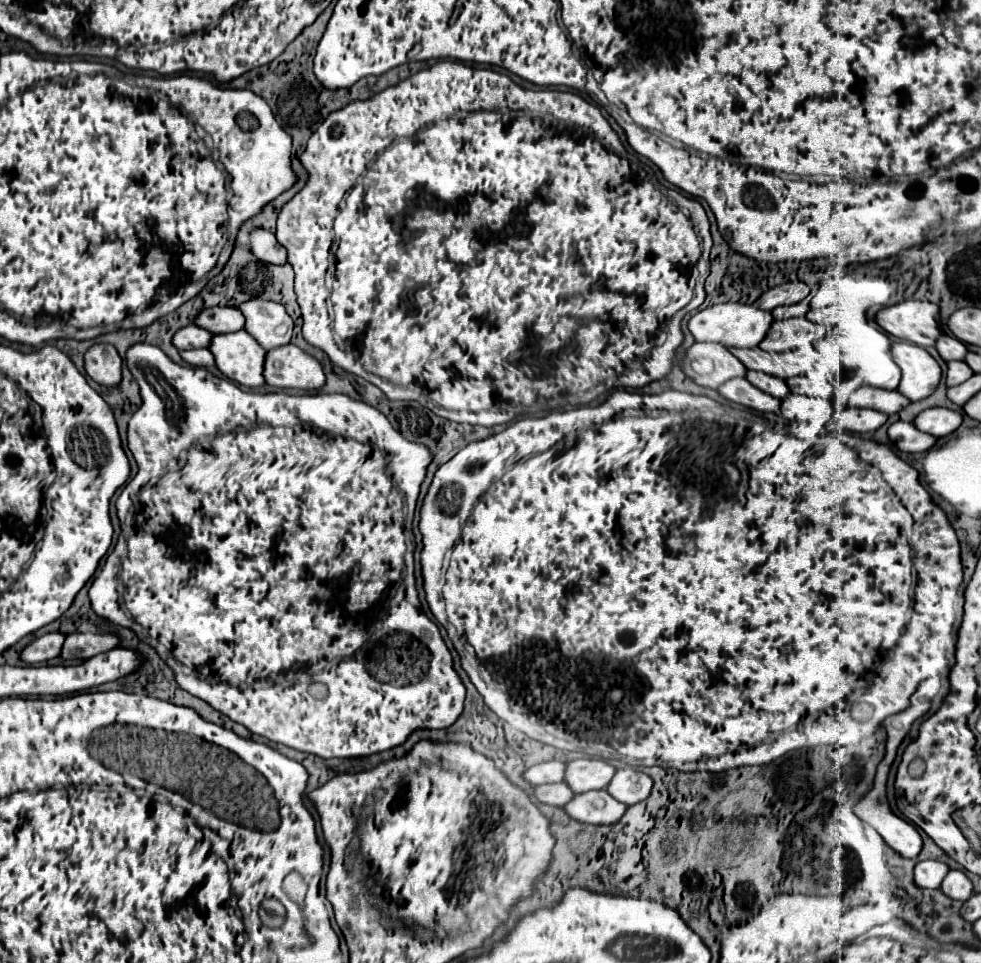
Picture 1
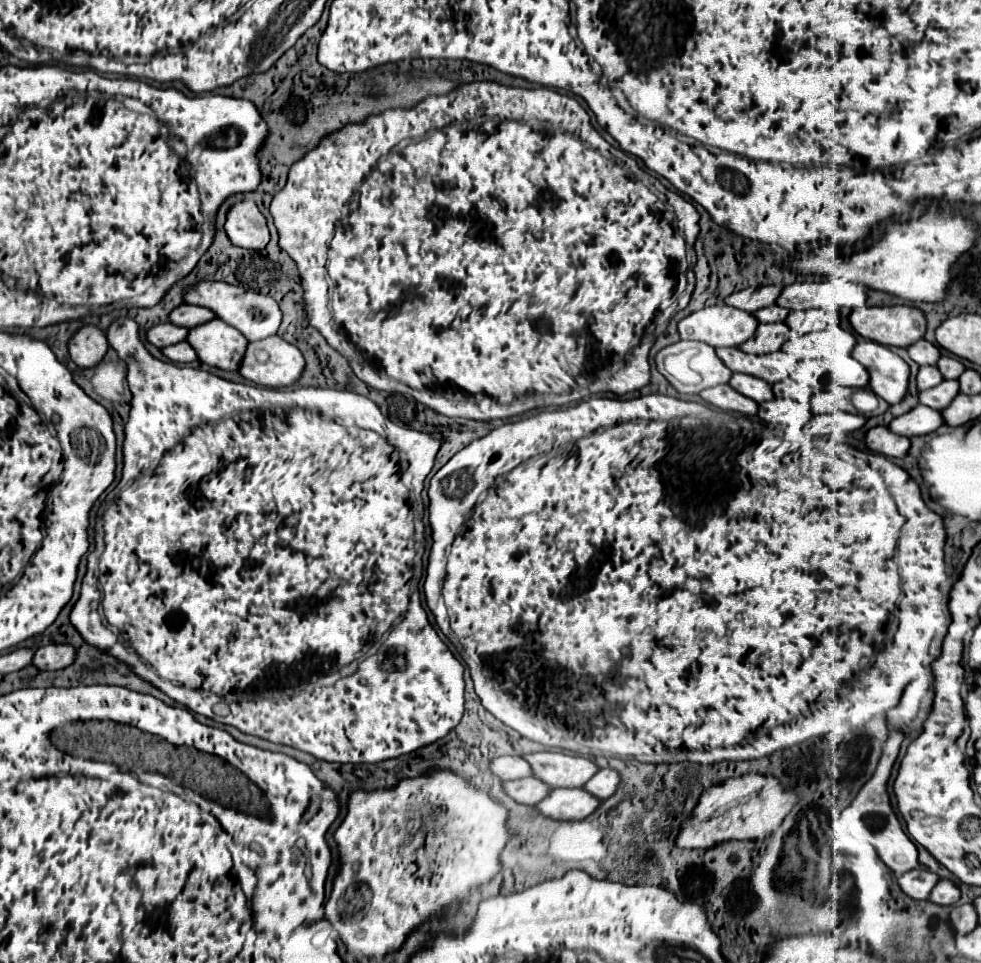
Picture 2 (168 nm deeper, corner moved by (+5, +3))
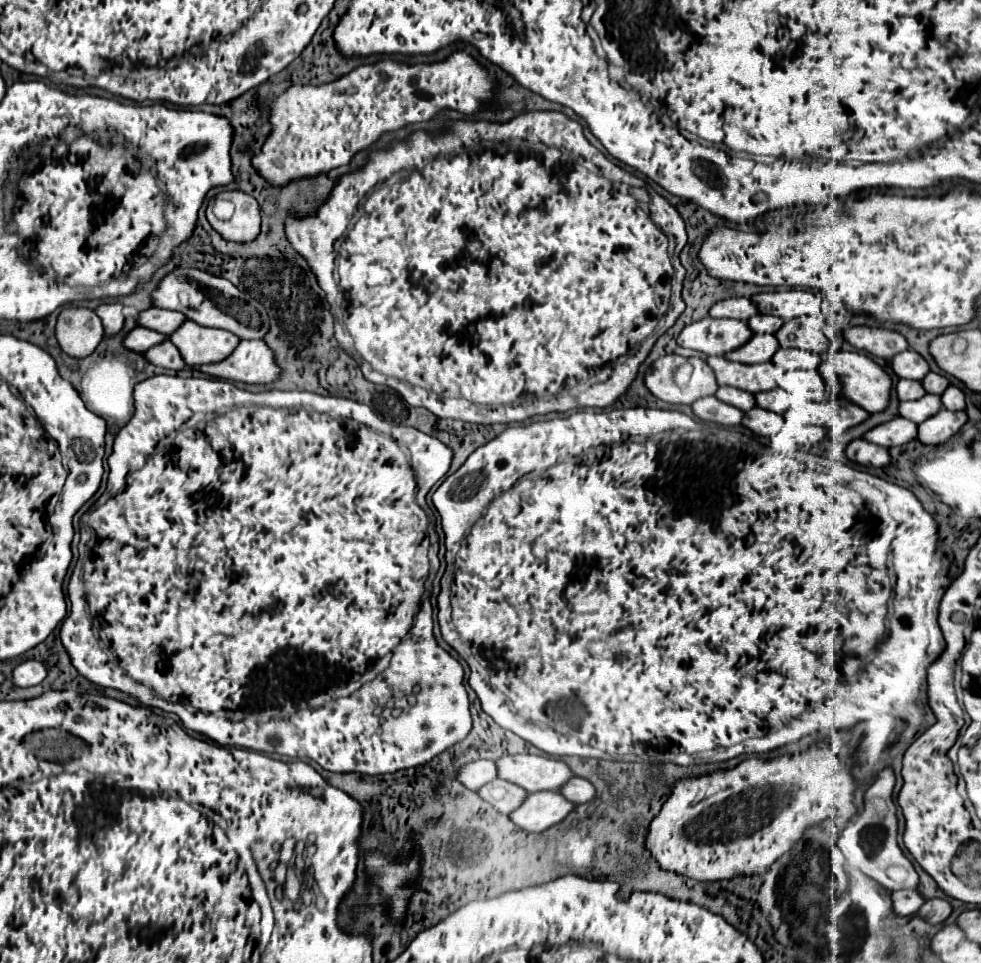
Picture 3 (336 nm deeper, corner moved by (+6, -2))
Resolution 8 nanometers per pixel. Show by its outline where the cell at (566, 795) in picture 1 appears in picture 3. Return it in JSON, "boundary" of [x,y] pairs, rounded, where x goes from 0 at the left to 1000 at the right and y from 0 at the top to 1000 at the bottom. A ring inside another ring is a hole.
{"boundary":[[[506,810],[491,816],[487,825],[512,845],[522,845],[522,841],[526,841],[526,837],[530,837],[530,833],[534,833],[534,829],[538,827],[538,822],[532,816],[514,810]]]}

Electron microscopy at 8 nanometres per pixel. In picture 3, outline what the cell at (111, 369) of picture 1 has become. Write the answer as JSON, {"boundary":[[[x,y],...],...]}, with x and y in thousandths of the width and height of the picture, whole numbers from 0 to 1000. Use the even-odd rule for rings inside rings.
{"boundary":[[[65,320],[57,336],[57,353],[73,372],[92,370],[104,355],[106,343],[102,330],[90,320]]]}

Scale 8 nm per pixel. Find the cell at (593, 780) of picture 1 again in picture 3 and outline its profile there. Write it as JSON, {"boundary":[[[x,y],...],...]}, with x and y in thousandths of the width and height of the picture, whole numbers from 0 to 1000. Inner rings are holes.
{"boundary":[[[524,783],[506,789],[508,806],[520,810],[538,822],[571,820],[579,810],[585,808],[579,793],[559,785]]]}

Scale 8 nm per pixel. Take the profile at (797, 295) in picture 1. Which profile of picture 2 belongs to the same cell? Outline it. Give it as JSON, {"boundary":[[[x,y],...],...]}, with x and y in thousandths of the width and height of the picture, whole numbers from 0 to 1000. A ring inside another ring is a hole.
{"boundary":[[[790,296],[774,298],[774,300],[761,298],[761,300],[755,300],[755,302],[747,304],[747,306],[743,306],[739,310],[739,315],[745,317],[745,319],[749,319],[749,321],[755,321],[755,323],[770,325],[772,321],[788,317],[792,313],[792,304],[794,302],[796,302],[796,298],[790,298]]]}

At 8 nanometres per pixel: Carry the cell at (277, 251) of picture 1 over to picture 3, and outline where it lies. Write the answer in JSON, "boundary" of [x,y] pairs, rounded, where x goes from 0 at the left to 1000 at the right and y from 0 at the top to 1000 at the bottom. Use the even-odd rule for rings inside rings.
{"boundary":[[[226,199],[224,201],[228,208],[234,208],[241,212],[241,220],[234,228],[224,228],[218,224],[216,216],[210,218],[212,231],[216,237],[232,251],[241,253],[253,253],[259,251],[265,243],[265,216],[263,210],[249,201],[249,199]]]}

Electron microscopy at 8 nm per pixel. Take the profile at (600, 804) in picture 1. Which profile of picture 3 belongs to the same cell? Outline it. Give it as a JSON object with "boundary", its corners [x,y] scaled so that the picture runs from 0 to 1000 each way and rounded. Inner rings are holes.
{"boundary":[[[571,822],[540,825],[536,833],[520,845],[522,854],[538,864],[552,864],[565,856],[571,856],[587,837],[579,833]]]}

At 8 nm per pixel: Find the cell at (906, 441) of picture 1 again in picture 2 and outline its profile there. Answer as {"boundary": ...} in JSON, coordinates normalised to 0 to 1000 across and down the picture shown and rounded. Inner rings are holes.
{"boundary":[[[890,443],[882,450],[882,460],[890,470],[902,475],[923,475],[927,466],[927,456],[908,450],[904,443]]]}

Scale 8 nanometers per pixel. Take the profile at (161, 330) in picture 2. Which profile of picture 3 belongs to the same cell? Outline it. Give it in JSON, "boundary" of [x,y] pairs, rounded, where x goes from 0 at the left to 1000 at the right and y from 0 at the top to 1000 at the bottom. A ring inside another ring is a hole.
{"boundary":[[[141,339],[141,341],[137,341],[137,343],[126,351],[126,359],[133,361],[133,363],[137,363],[137,366],[147,368],[151,361],[155,361],[155,359],[167,355],[167,353],[171,353],[171,349],[167,349],[167,347],[159,345],[159,343],[151,343],[151,341],[147,341],[147,339]]]}

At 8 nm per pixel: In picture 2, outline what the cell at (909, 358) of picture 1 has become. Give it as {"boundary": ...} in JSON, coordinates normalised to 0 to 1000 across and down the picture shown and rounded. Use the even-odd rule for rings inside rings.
{"boundary":[[[876,352],[867,364],[867,371],[884,383],[886,404],[894,412],[902,414],[906,421],[912,421],[923,412],[927,398],[927,379],[908,367],[906,360]]]}

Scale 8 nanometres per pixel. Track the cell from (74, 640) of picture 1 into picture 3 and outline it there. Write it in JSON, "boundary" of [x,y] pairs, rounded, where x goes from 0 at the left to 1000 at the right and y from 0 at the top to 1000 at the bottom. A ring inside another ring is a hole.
{"boundary":[[[27,685],[22,690],[18,690],[12,698],[14,710],[20,714],[29,714],[29,712],[37,712],[41,710],[45,704],[49,702],[49,694],[39,687],[39,685]]]}

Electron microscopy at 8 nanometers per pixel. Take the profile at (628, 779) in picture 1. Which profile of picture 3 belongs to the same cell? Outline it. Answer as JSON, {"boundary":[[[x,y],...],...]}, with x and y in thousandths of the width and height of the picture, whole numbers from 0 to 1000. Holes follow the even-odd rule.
{"boundary":[[[583,808],[571,822],[585,835],[597,835],[608,827],[608,818],[597,808]]]}

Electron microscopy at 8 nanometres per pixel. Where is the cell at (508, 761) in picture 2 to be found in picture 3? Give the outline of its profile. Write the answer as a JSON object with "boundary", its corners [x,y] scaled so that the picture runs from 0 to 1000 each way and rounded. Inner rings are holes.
{"boundary":[[[487,789],[481,793],[475,793],[467,802],[467,810],[477,816],[479,820],[489,820],[489,816],[506,810],[506,793],[502,789]]]}

